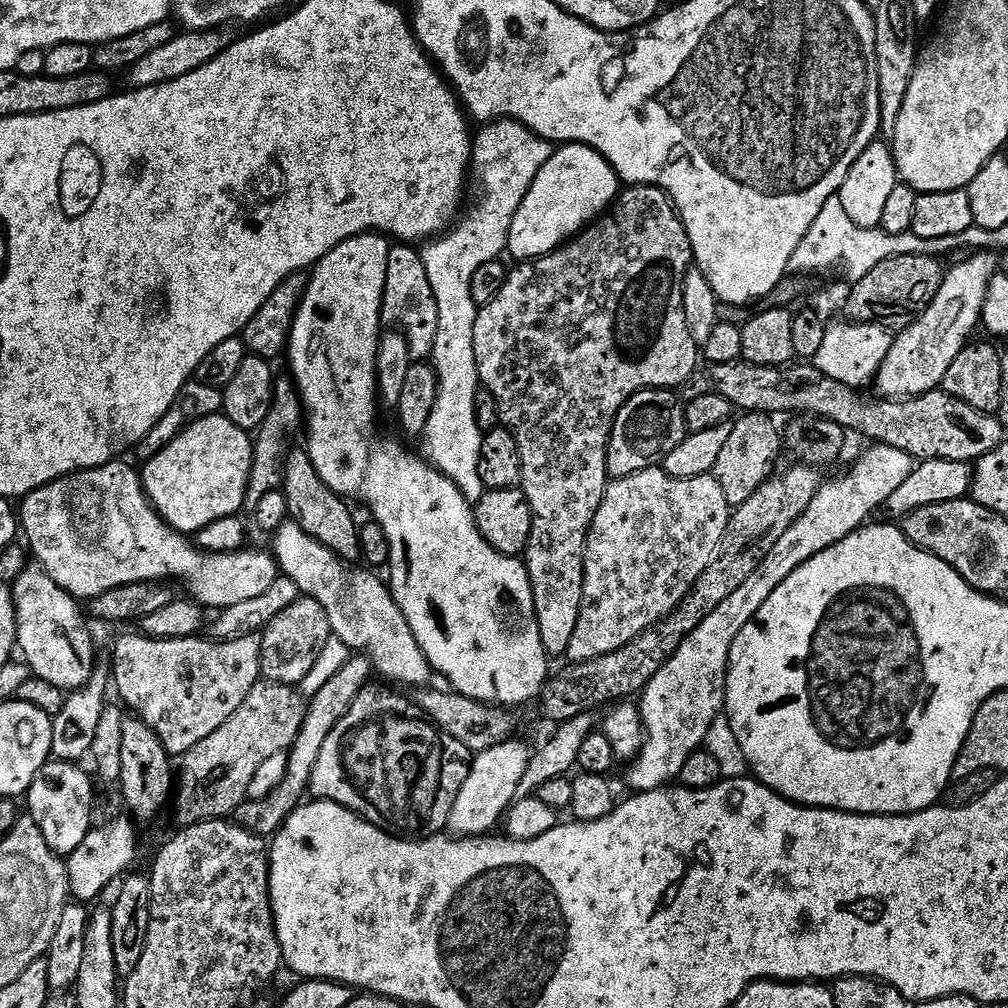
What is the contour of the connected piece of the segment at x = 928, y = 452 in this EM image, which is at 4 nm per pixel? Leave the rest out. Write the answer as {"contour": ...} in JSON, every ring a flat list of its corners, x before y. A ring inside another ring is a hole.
{"contour":[[743,358,715,365,711,369,715,391,724,395,737,409,745,413,762,412,777,414,776,412,792,412,788,414,811,414,813,416,827,416,838,426,842,426,849,433,861,432,868,442,894,446,910,454,913,460,949,460,968,464,981,460,990,454,999,444,1005,443,1006,426,1000,421,999,415,991,412,979,412,974,406,954,398,948,392,937,390,928,392,924,396,910,396,907,398,877,398,875,395,863,396,859,387,843,385,833,377,827,377,822,370,808,362,792,362,783,367,772,367,764,364,749,364]]}

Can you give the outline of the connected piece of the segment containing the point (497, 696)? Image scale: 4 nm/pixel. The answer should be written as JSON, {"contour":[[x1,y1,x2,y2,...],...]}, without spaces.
{"contour":[[365,232,358,236,352,236,348,240,343,240,334,250,330,250,320,261,311,269,308,277,308,289,300,303,300,309,296,311,294,326,288,336,288,347,286,349,286,360,292,363,290,375,296,385,296,391,299,392,301,401,306,409,306,432,308,428,308,444,306,451,308,456,314,462,322,482,330,486,339,496,353,498,352,496,361,496,368,503,372,510,371,519,379,525,385,532,389,542,391,552,390,569,392,568,392,580,390,587,392,596,396,599,396,605,402,610,418,646,426,654,428,663,433,673,445,676,449,680,451,691,461,692,466,698,471,700,480,700,484,704,494,704,503,706,509,710,515,709,515,704,528,704,537,699,543,693,544,685,549,679,548,663,550,657,542,646,542,638,538,630,536,621,536,607,532,597,532,583,528,577,528,570,523,559,514,556,503,556,498,550,494,550,482,538,482,534,476,528,476,513,474,511,473,501,468,500,458,490,458,486,450,478,433,468,427,459,415,456,412,452,404,452,404,448,396,440,384,440,381,444,372,444,368,439,372,436,372,431,376,428,376,406,378,407,377,393,377,373,376,364,379,362,380,343,382,341,383,314,383,294,386,286,387,260,390,249,390,240,387,235,377,234,375,232]]}

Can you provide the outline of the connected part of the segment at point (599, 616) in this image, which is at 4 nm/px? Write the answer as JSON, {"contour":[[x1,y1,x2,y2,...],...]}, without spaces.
{"contour":[[663,467,647,468,633,476,621,476,613,479,605,490,601,505,594,514,584,545,584,597,582,610,578,618,578,626,574,626,574,638,570,638,567,659,572,662,593,660,599,656,610,654,614,650,622,650,634,638,638,638,648,628,654,628,664,617,671,614,683,600,688,597,688,591,695,586,698,578,708,569,710,562,720,551,720,543,728,529,730,505,726,502,726,494,722,494,722,486,716,481,715,475,699,476,698,478,674,478]]}

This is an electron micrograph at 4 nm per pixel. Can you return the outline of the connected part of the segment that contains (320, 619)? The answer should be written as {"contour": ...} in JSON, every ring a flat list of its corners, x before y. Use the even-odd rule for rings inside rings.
{"contour":[[301,595,274,622,266,625,262,633,262,676,266,680,276,680,279,684,291,684,299,686,314,670,314,662,318,662,318,654,326,650,326,642,330,642,333,636,330,618,326,618,326,610,314,598]]}

